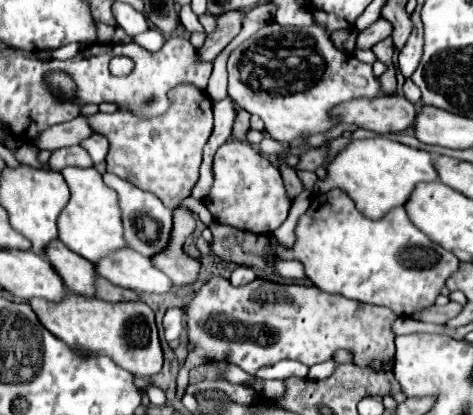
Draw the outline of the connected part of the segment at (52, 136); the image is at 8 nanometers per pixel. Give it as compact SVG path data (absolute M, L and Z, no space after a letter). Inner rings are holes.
M80 115L74 121L52 125L44 133L40 133L36 141L30 141L30 143L32 145L38 145L38 149L54 151L54 149L60 149L60 147L78 145L84 137L90 137L90 135L92 135L92 129L88 129L86 117Z

